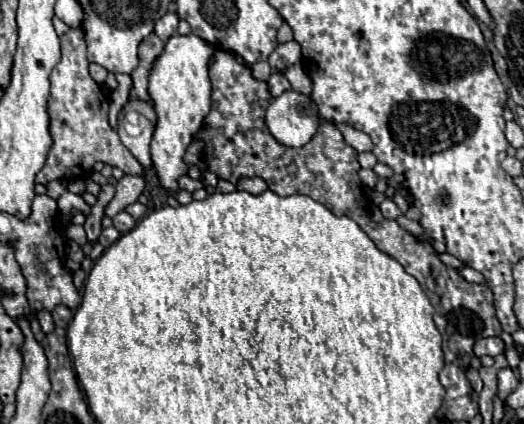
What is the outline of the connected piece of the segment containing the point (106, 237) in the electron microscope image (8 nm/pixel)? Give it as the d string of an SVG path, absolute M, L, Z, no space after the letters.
M110 226L110 228L104 228L102 230L102 234L100 234L100 238L98 238L98 242L102 244L102 246L110 246L110 244L114 244L116 240L120 238L120 232L114 228L114 226Z

